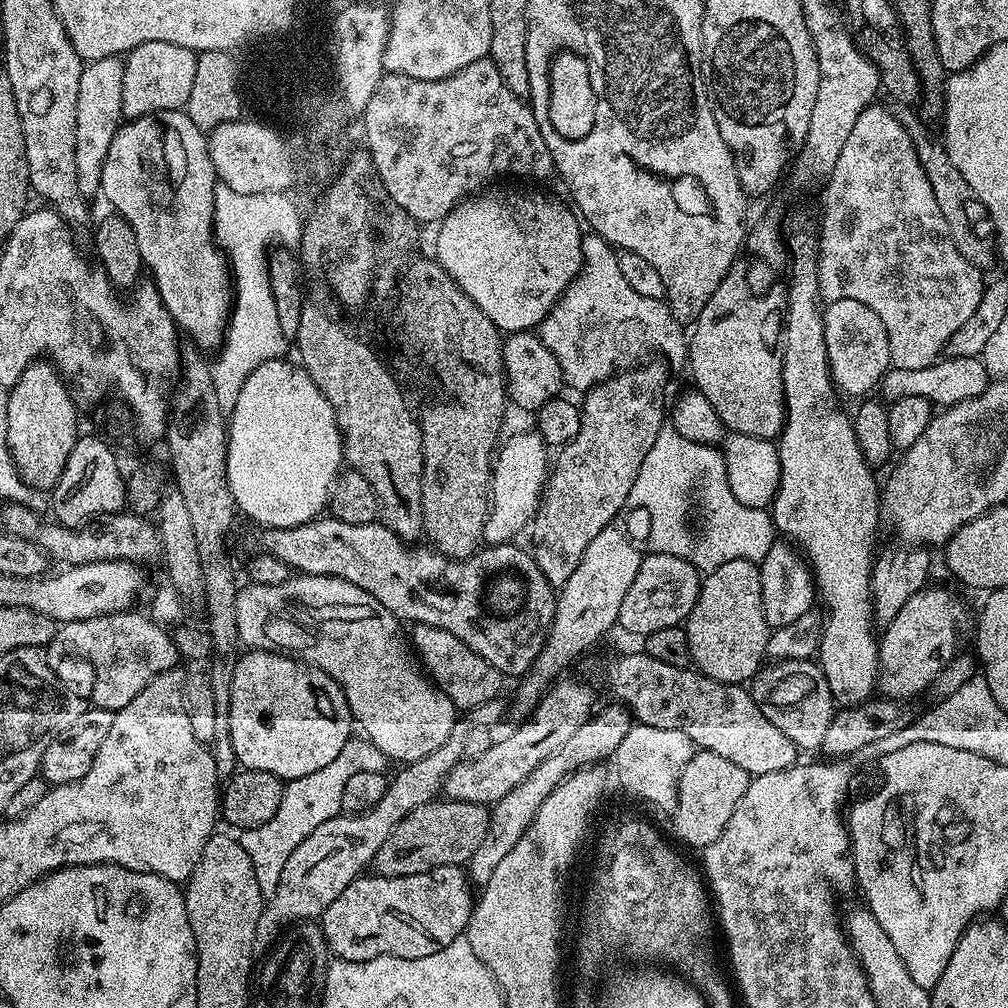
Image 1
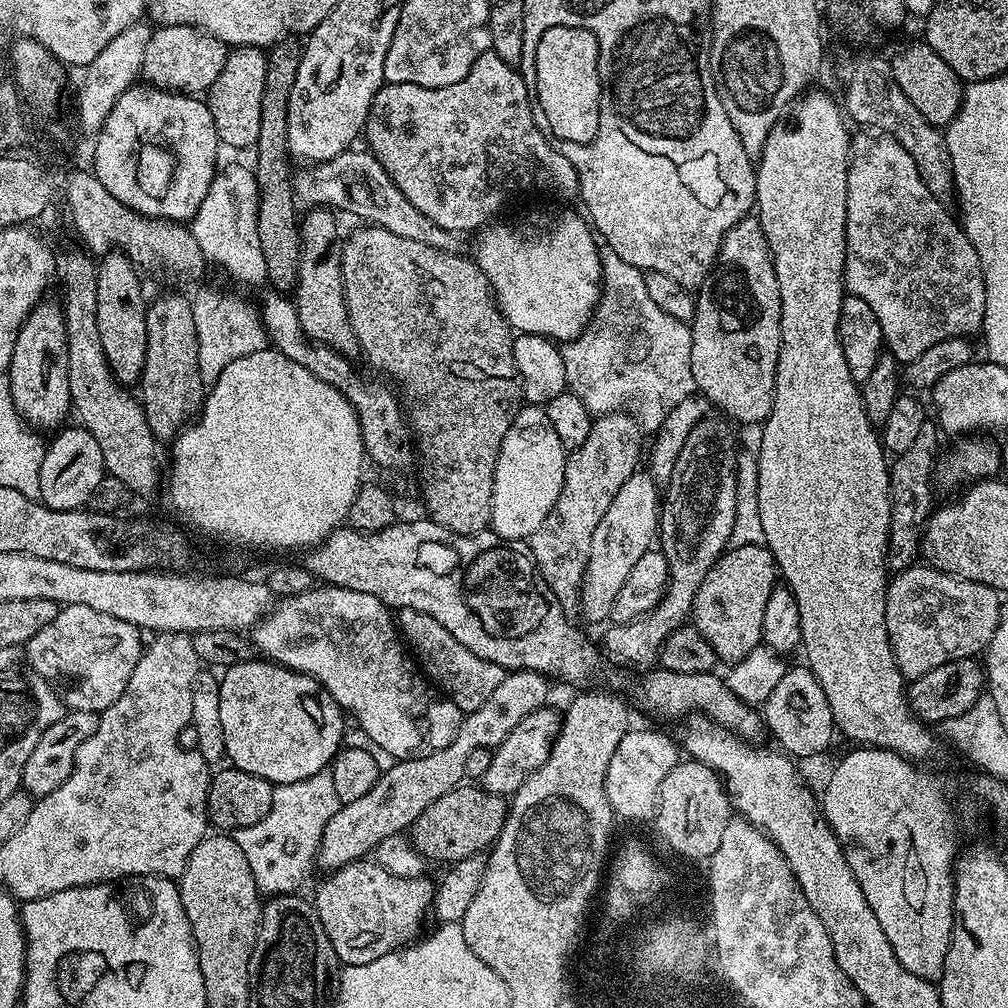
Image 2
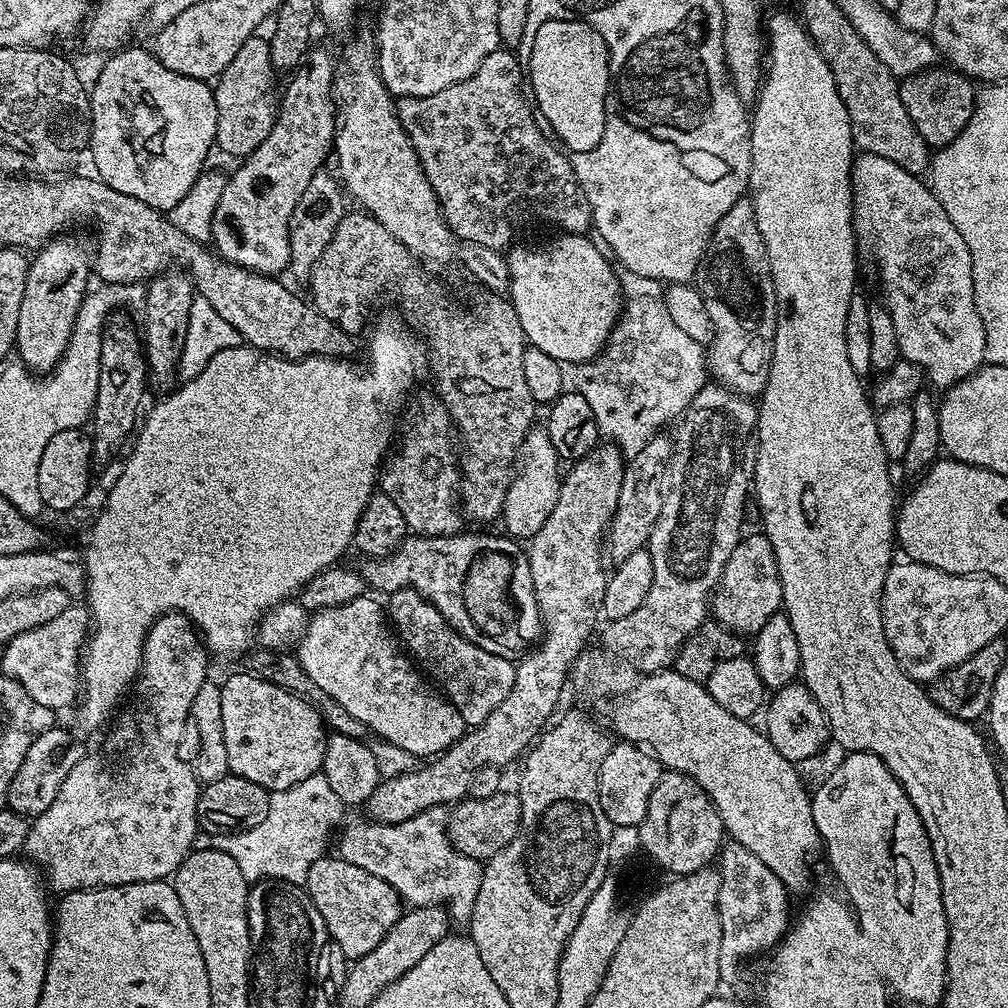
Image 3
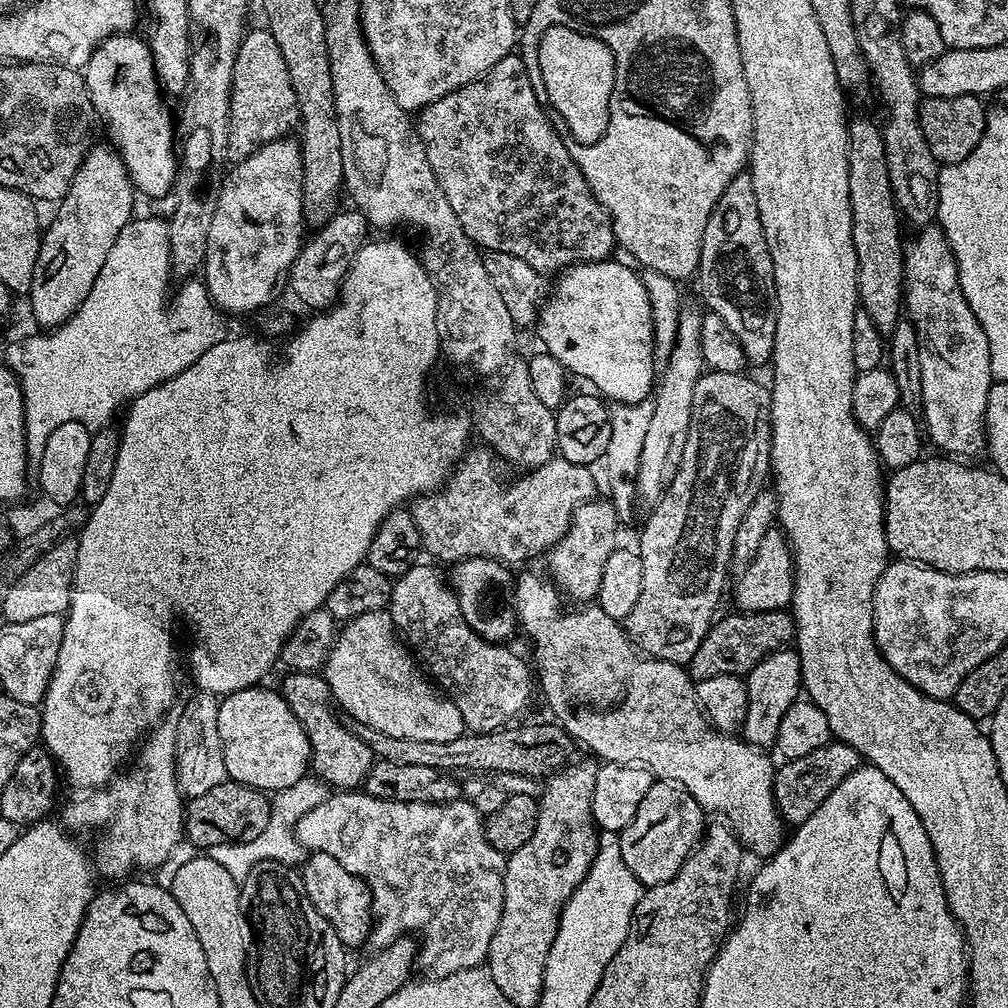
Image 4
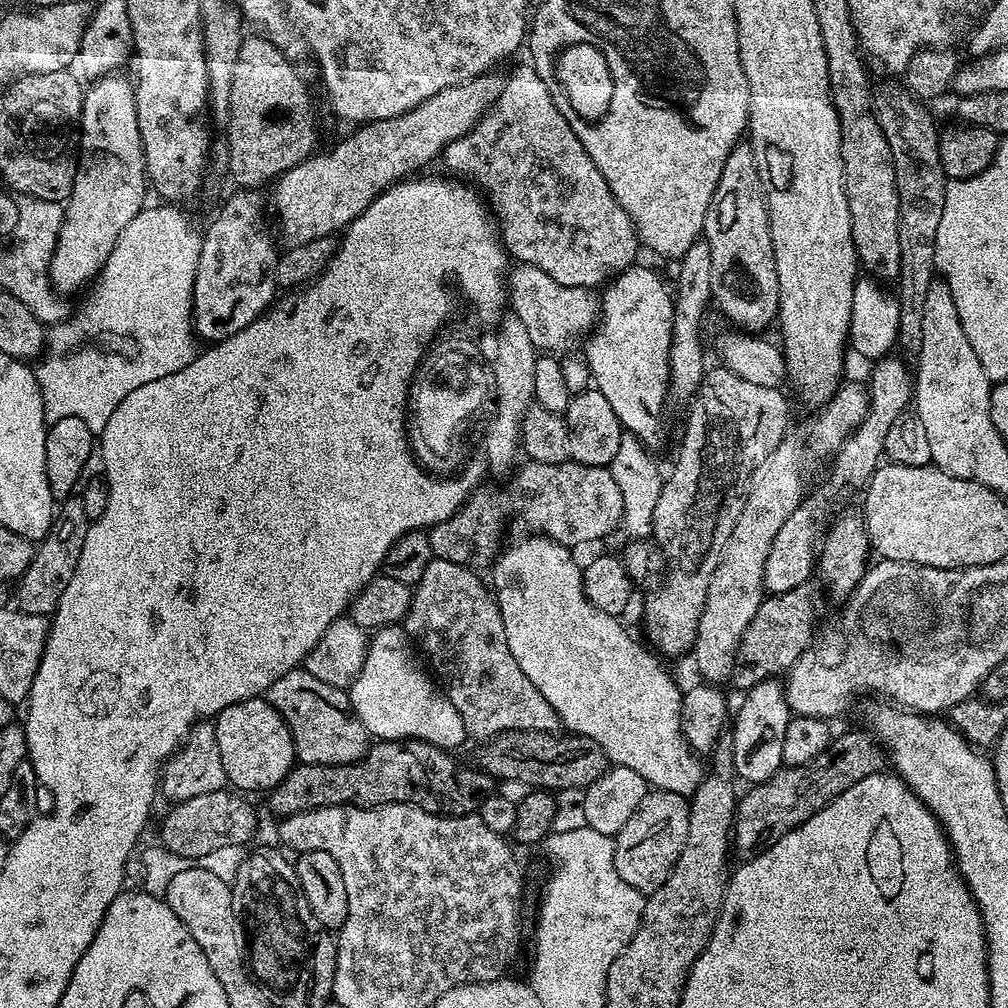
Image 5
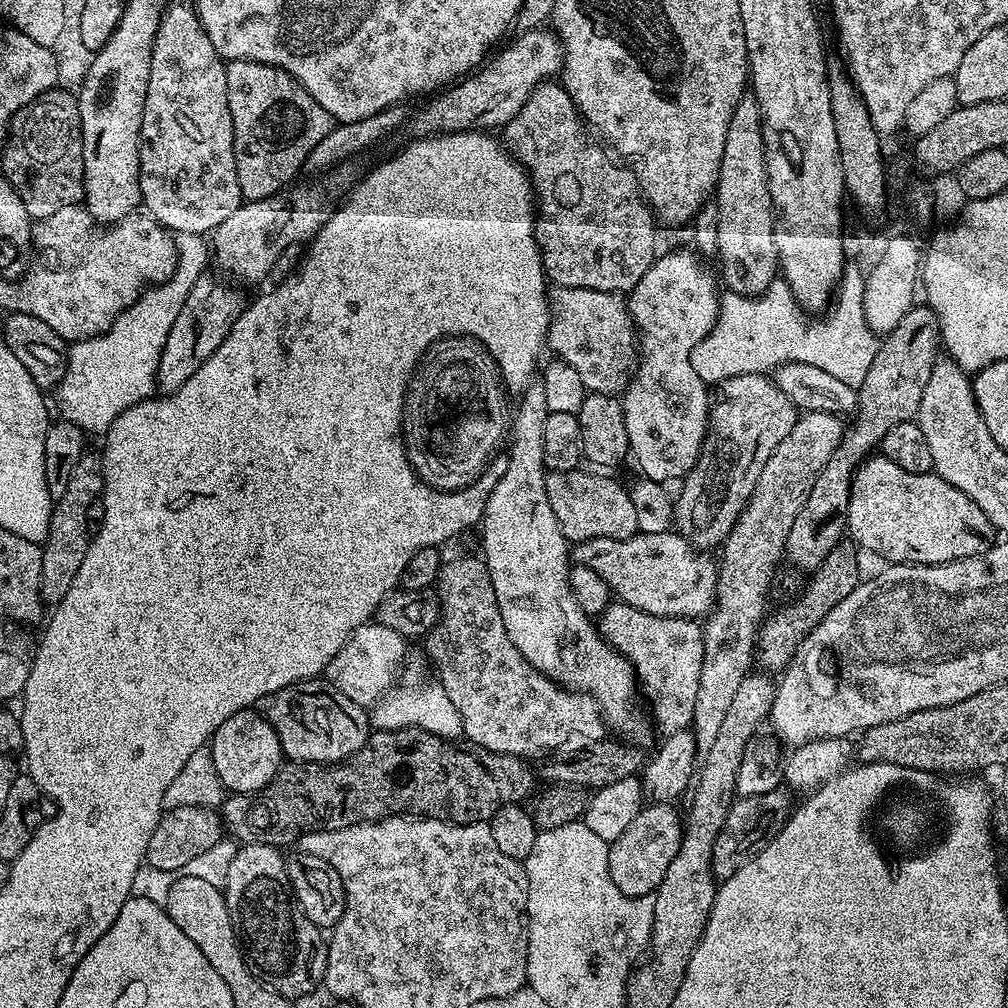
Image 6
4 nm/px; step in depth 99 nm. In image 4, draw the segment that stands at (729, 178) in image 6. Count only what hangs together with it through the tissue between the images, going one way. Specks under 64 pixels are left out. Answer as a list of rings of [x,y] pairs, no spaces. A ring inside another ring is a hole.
[[[747,171],[739,172],[728,183],[728,188],[722,194],[722,198],[718,198],[710,214],[710,222],[704,231],[700,251],[699,276],[700,292],[704,295],[703,303],[707,311],[716,312],[718,318],[722,318],[726,326],[734,330],[734,338],[738,338],[742,346],[745,361],[749,365],[767,365],[772,359],[774,330],[776,329],[776,283],[770,250],[766,246],[766,234],[762,230],[762,218],[758,214],[758,202],[754,198],[752,177]]]

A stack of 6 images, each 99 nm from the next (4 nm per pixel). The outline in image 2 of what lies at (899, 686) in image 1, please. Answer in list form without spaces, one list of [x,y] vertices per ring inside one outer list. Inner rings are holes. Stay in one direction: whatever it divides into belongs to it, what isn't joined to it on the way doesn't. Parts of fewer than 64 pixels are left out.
[[[931,566],[897,571],[888,581],[886,630],[900,673],[914,681],[948,660],[979,657],[1000,621],[1001,593],[982,582],[963,580]]]

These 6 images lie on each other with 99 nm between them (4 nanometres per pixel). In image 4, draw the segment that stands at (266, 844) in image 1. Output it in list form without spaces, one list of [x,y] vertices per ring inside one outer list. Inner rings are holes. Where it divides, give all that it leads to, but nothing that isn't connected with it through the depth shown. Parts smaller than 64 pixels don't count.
[[[312,774],[303,776],[298,782],[294,782],[294,786],[286,786],[271,797],[270,822],[266,822],[266,830],[262,830],[262,834],[258,834],[258,838],[210,846],[207,848],[206,854],[210,858],[214,858],[214,862],[221,864],[223,869],[230,874],[230,878],[234,878],[237,882],[242,882],[246,878],[246,874],[250,874],[250,870],[254,870],[254,866],[258,862],[273,860],[289,866],[299,865],[305,859],[306,850],[296,837],[298,818],[302,818],[304,814],[320,805],[327,795],[327,785],[319,777]]]

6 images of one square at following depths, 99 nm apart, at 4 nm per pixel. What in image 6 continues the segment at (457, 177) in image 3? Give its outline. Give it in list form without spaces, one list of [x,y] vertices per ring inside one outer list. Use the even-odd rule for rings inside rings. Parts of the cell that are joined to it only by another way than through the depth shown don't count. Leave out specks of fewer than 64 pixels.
[[[545,82],[536,87],[522,110],[518,110],[518,114],[514,114],[511,122],[502,129],[504,147],[528,173],[532,182],[539,212],[535,217],[536,245],[540,247],[545,277],[558,288],[585,288],[627,294],[634,286],[638,286],[642,274],[646,274],[646,270],[650,270],[658,258],[658,224],[636,182],[635,172],[631,167],[619,168],[611,164],[607,154],[596,145],[595,139],[597,137],[590,131],[570,94],[556,82]]]

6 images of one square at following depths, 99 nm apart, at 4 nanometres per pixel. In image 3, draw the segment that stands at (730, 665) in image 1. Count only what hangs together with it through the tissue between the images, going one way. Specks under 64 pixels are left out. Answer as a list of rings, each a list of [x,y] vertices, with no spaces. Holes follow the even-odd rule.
[[[762,534],[745,535],[734,546],[734,554],[722,570],[722,578],[712,593],[710,612],[723,628],[737,634],[755,634],[770,622],[775,612],[781,611],[782,582],[778,574],[778,562],[774,558],[774,546]]]

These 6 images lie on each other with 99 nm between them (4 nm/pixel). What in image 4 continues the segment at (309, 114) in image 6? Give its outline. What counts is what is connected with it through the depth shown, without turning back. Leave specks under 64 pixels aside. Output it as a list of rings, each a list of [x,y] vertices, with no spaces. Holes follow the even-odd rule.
[[[267,27],[245,31],[244,40],[238,46],[228,117],[230,134],[226,152],[233,161],[246,159],[271,140],[287,137],[297,123],[298,109],[290,70],[286,70],[286,58],[282,58],[282,50],[278,50],[278,42],[274,42]]]

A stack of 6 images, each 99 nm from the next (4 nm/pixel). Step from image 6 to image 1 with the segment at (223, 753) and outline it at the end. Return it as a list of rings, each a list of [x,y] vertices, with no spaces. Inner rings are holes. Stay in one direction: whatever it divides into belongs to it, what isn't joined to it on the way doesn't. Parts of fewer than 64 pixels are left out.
[[[263,650],[245,651],[236,660],[234,682],[230,682],[228,725],[237,765],[241,769],[253,768],[274,774],[285,782],[302,778],[329,765],[354,732],[348,699],[334,678],[326,675],[321,668],[305,664],[291,655]]]

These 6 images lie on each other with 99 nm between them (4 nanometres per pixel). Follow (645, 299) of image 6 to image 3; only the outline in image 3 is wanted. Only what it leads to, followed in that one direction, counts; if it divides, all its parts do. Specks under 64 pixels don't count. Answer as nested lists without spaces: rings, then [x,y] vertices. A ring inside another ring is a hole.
[[[556,234],[553,240],[548,240],[537,248],[513,247],[506,256],[507,295],[518,314],[518,322],[522,322],[525,341],[531,347],[543,350],[546,354],[550,354],[550,358],[568,366],[579,366],[596,359],[603,352],[605,344],[608,343],[608,335],[612,333],[612,328],[619,320],[622,311],[617,269],[613,261],[602,251],[601,245],[595,239],[592,241],[587,240],[588,238],[584,234]]]

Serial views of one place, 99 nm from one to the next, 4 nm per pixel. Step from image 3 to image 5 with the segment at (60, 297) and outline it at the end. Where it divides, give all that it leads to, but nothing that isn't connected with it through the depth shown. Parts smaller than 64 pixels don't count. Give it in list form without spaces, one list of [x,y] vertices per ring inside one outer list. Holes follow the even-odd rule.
[[[124,74],[91,81],[82,102],[74,186],[64,204],[62,230],[50,258],[48,277],[57,292],[76,292],[97,279],[122,230],[146,207],[144,195],[149,192],[133,81]]]

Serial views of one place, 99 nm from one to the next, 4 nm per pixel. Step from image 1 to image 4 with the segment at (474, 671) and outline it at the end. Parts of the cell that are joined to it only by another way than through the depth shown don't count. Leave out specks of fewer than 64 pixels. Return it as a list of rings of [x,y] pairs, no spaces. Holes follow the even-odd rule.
[[[417,562],[410,570],[395,577],[386,611],[392,615],[397,633],[402,634],[407,647],[418,657],[427,675],[450,697],[454,706],[458,706],[458,714],[462,714],[462,722],[469,733],[495,732],[511,725],[515,721],[512,719],[531,702],[534,676],[529,665],[527,668],[523,658],[515,656],[508,646],[482,638],[469,626],[451,583],[440,577],[438,569]]]

